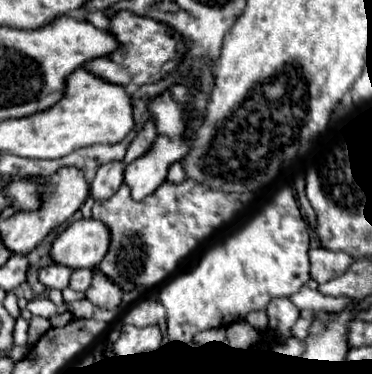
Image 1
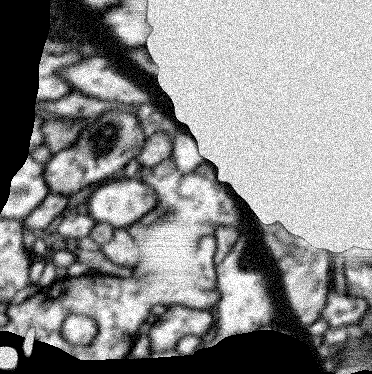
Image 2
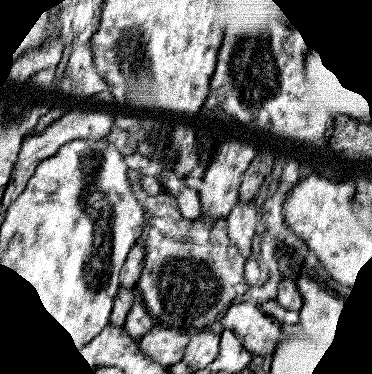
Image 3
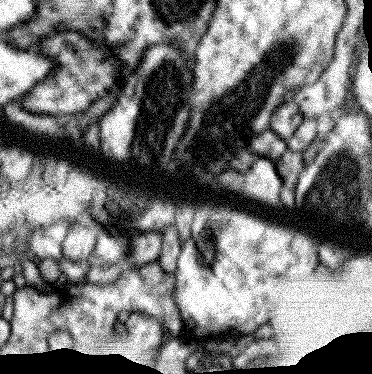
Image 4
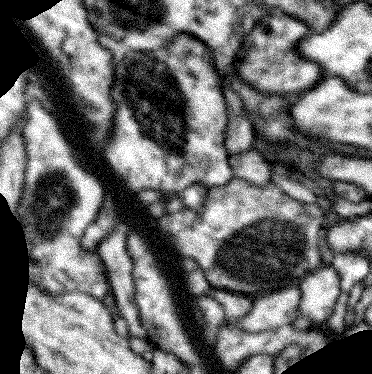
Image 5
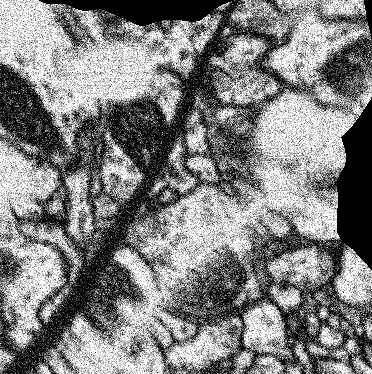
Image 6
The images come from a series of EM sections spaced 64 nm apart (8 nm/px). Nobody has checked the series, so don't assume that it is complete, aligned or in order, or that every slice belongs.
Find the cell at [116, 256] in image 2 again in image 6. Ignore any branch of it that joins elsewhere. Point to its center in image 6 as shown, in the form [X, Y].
[214, 342]

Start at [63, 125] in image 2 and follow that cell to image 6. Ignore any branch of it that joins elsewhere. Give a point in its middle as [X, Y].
[278, 227]

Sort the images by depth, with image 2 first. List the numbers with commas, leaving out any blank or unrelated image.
2, 1, 4, 3, 5, 6

